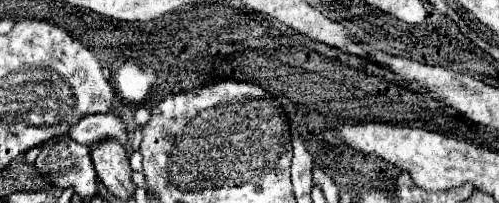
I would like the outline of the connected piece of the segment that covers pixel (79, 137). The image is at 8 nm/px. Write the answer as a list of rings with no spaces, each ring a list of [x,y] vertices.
[[[95,114],[95,116],[83,118],[77,126],[73,126],[69,136],[75,142],[85,146],[95,146],[97,142],[103,142],[103,140],[115,140],[125,150],[131,150],[127,126],[119,116],[113,116],[113,114]]]

